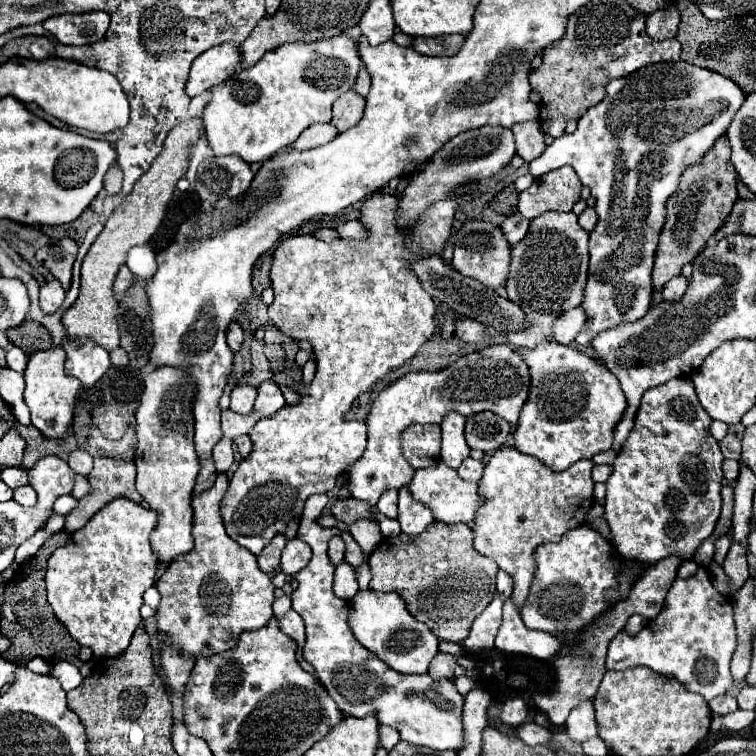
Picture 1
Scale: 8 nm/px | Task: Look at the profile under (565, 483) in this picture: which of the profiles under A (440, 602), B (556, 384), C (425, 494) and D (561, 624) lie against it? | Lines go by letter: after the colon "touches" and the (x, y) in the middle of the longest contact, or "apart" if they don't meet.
A: touches (482, 553)
B: touches (546, 465)
C: touches (481, 503)
D: touches (534, 559)

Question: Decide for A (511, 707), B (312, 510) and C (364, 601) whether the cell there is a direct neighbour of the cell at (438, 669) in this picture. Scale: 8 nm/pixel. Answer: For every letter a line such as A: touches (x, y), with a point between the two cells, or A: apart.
A: apart
B: touches (437, 679)
C: touches (430, 661)

